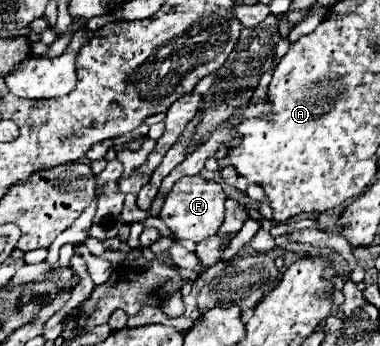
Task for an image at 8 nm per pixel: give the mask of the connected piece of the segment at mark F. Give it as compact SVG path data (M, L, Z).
M181 177L181 181L177 181L171 193L167 195L159 219L169 227L173 237L179 241L189 239L199 243L209 235L215 235L225 219L225 193L221 183L203 177Z

